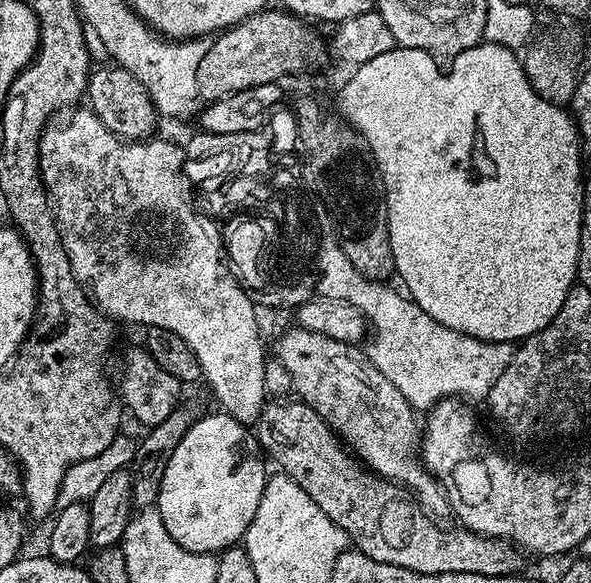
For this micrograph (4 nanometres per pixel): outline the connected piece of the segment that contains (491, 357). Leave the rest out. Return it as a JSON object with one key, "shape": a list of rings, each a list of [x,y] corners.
{"shape":[[[326,246],[326,275],[328,280],[324,285],[326,290],[330,290],[330,298],[339,298],[357,306],[363,319],[368,323],[369,333],[370,330],[374,333],[370,343],[368,343],[369,338],[365,343],[366,357],[380,372],[384,372],[384,376],[388,376],[388,380],[392,380],[392,384],[396,384],[396,388],[400,388],[404,400],[408,400],[408,404],[414,407],[415,411],[429,411],[431,406],[436,405],[443,398],[461,396],[466,400],[485,399],[489,395],[492,384],[496,384],[496,380],[512,360],[516,349],[515,343],[485,342],[464,332],[444,328],[444,324],[432,320],[432,316],[428,316],[428,312],[419,308],[413,298],[407,296],[401,289],[393,290],[392,287],[386,286],[390,284],[385,281],[365,278],[356,268],[352,268],[352,264],[339,246]]]}

